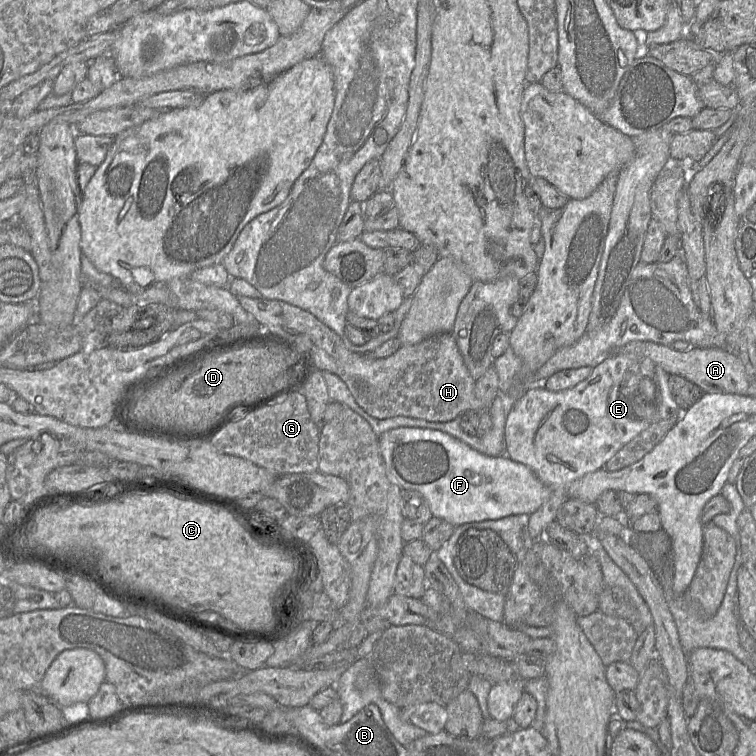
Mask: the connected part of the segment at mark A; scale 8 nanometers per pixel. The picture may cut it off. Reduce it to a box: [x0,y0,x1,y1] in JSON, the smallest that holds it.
[615,341,751,394]

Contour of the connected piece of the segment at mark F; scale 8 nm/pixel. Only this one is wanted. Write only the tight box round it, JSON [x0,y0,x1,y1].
[379,427,549,527]

